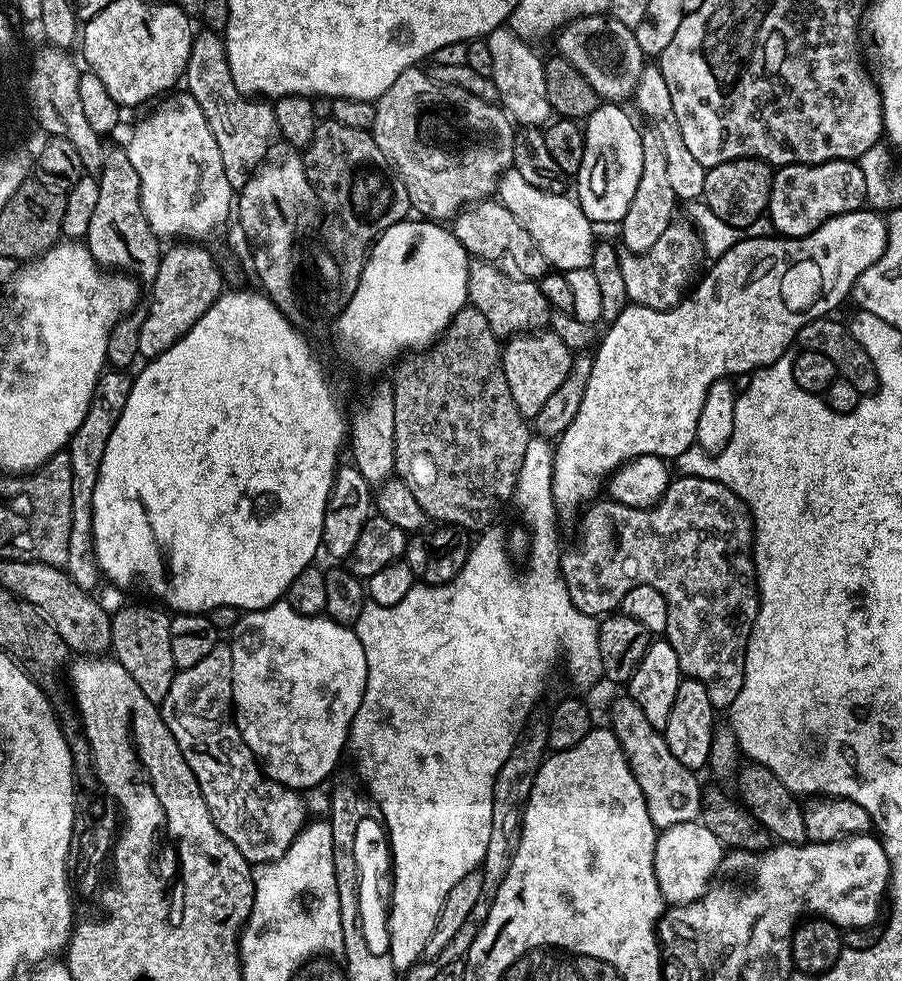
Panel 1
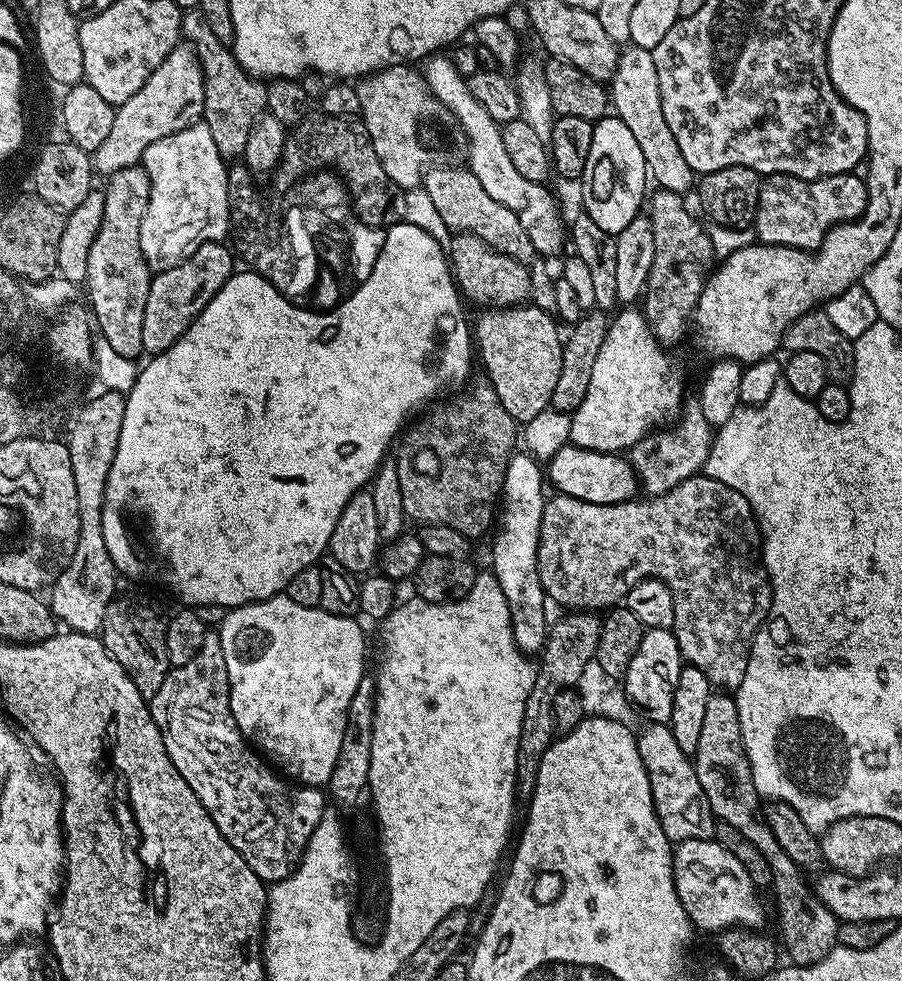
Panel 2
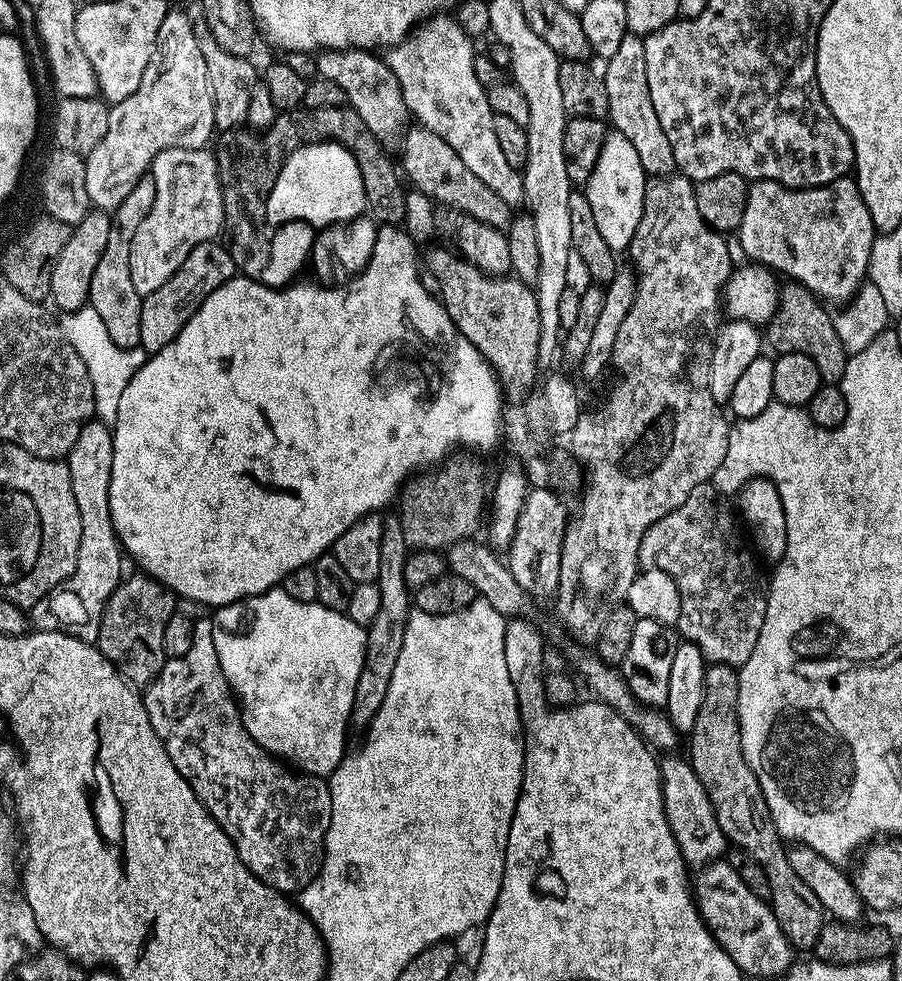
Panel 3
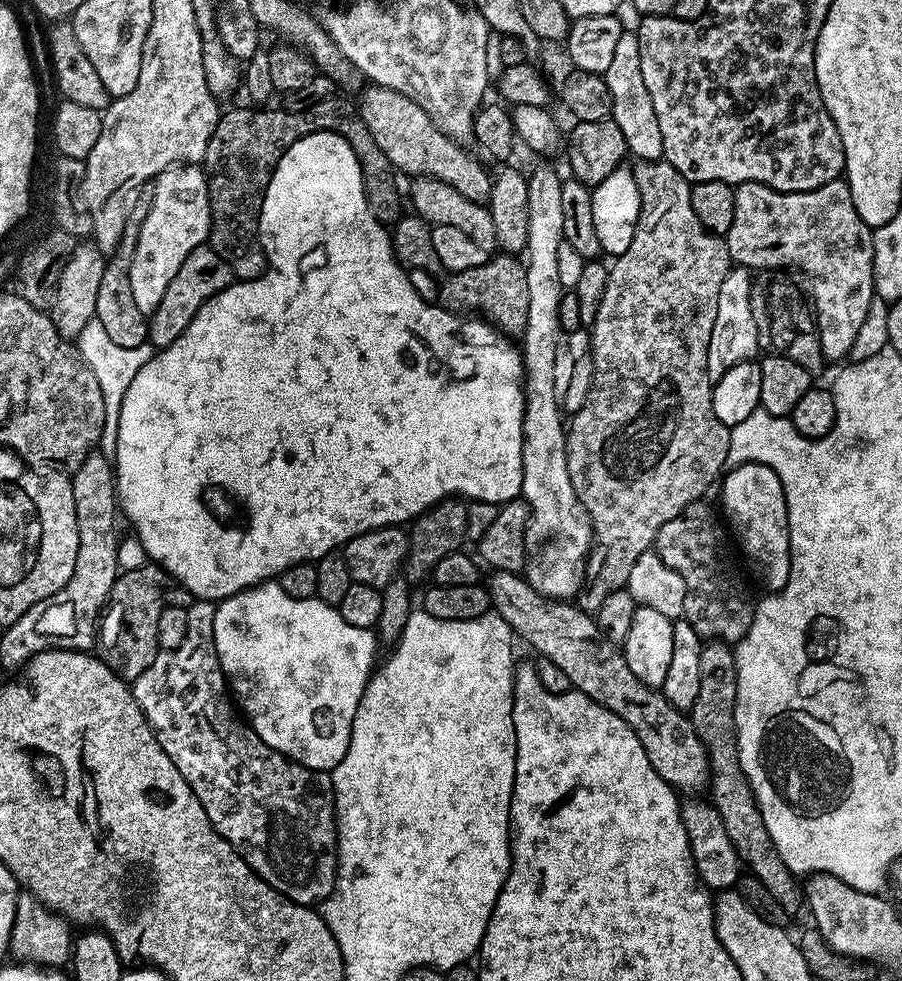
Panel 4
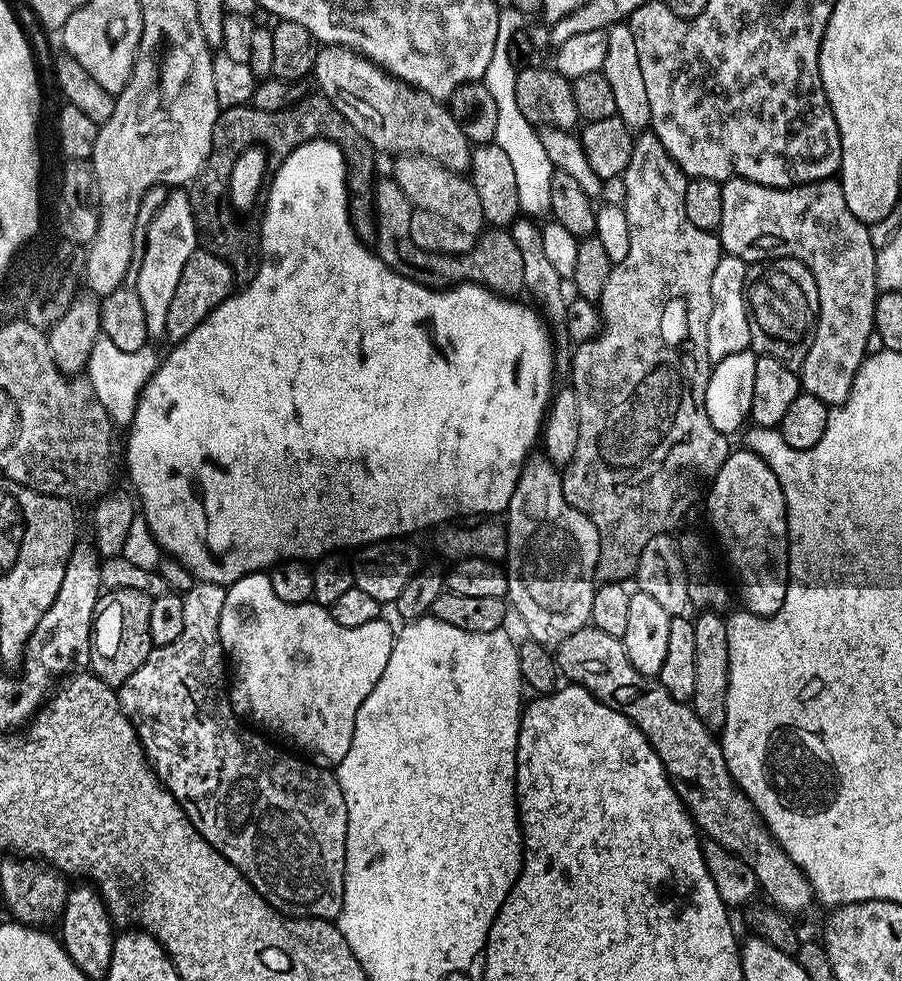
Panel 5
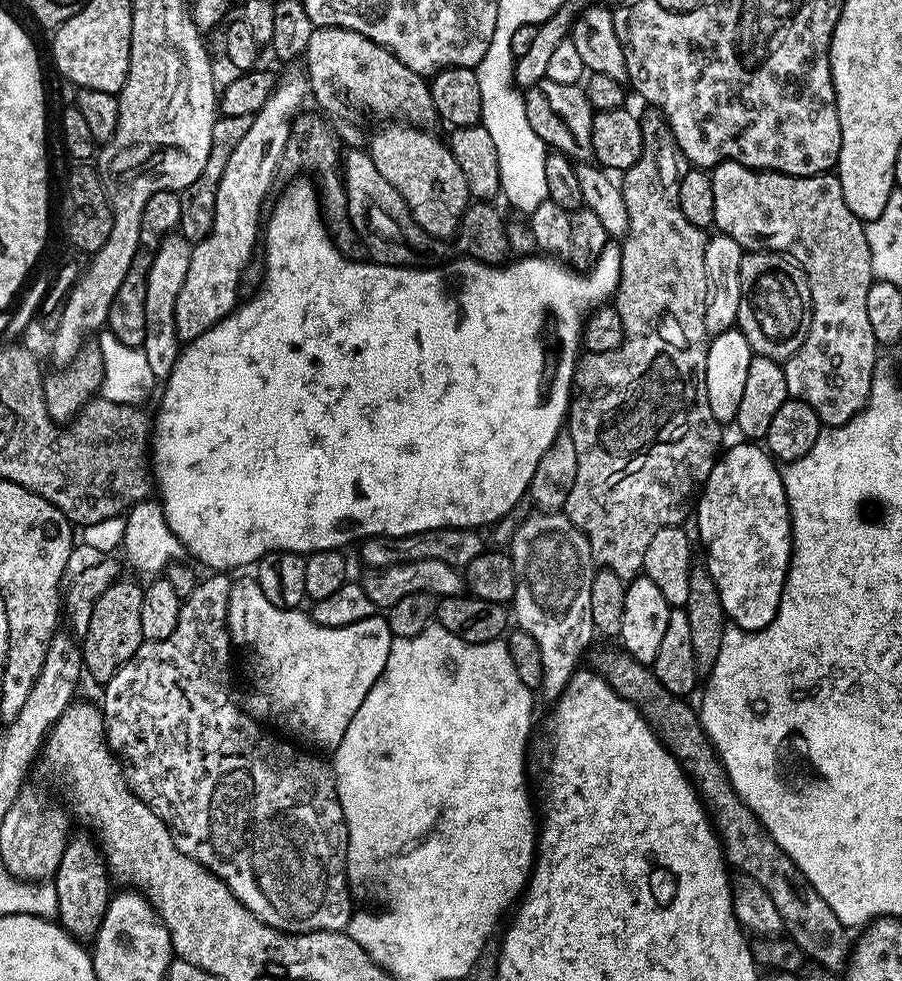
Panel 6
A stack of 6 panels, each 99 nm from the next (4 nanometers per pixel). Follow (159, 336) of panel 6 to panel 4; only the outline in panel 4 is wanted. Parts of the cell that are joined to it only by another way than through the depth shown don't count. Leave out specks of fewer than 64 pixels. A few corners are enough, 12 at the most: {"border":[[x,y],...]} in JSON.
{"border":[[196,164],[157,174],[130,290],[145,318],[212,229]]}

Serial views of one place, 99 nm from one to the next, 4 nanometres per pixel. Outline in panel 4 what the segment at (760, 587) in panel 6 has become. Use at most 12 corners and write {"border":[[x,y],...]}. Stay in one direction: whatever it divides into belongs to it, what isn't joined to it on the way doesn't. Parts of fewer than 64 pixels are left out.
{"border":[[745,462],[723,473],[719,507],[768,590],[790,578],[778,474]]}

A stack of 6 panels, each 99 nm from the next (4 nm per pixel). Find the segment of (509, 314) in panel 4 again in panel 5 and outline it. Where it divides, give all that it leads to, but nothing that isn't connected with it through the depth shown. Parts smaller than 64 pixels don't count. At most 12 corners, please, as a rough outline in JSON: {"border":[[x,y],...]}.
{"border":[[391,178],[374,184],[375,251],[428,288],[525,291],[508,228],[485,227],[468,253],[419,248],[414,206]]}

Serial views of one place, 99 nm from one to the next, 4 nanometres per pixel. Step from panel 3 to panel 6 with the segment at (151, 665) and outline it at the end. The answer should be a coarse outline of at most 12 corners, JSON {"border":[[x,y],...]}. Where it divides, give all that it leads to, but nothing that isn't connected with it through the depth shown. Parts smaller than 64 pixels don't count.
{"border":[[117,579],[92,607],[82,655],[106,682],[145,643],[144,588]]}

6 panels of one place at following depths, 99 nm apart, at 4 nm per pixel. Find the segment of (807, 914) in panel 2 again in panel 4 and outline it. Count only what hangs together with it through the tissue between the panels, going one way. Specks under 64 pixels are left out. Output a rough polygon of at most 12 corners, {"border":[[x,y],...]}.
{"border":[[707,641],[690,719],[710,803],[747,871],[788,913],[801,881],[782,862],[740,768],[733,645]]}

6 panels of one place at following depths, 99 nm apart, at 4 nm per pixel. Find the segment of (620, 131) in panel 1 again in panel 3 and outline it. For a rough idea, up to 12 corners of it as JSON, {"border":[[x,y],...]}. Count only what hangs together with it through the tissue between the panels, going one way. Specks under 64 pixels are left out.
{"border":[[630,138],[604,139],[586,191],[617,254],[642,222],[646,173]]}

